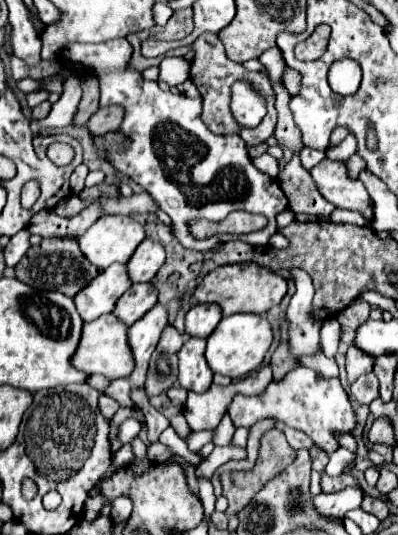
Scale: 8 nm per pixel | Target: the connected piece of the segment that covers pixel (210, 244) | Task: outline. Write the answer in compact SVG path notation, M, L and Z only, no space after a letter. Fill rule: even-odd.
M112 39L100 45L68 43L60 59L80 63L84 69L92 69L100 79L100 107L122 105L126 109L120 131L132 139L132 145L122 151L118 147L108 149L110 163L132 177L144 187L160 205L160 209L172 219L174 235L186 247L196 251L210 251L218 243L240 239L254 247L262 247L276 233L276 215L288 209L288 199L280 189L280 183L262 173L250 159L246 143L238 135L214 135L202 121L202 99L190 99L186 95L164 93L156 81L144 81L140 73L128 69L132 47L126 39ZM244 209L268 219L268 225L248 235L212 235L208 239L196 239L190 233L192 219L222 221L230 211Z

